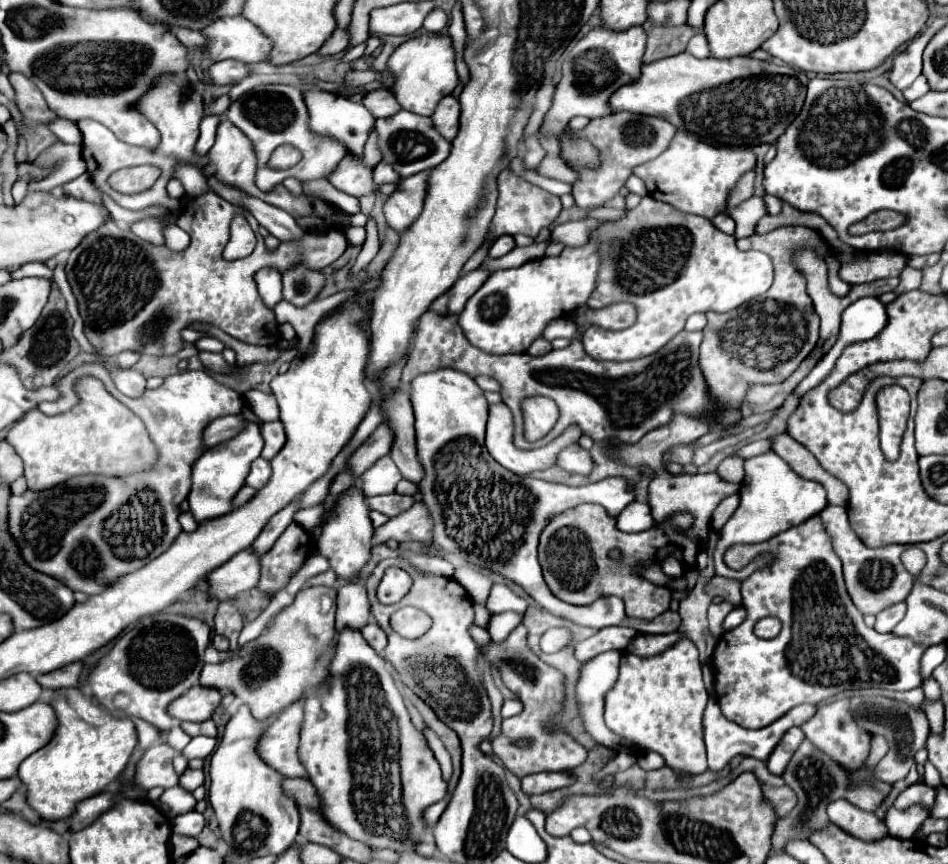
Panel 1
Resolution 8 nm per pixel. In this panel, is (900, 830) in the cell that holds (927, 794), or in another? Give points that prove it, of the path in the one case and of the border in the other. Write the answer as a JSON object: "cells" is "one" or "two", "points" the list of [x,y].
{"cells":"two","points":[[894,806],[897,809],[903,810],[908,809],[909,807],[911,807],[911,805],[921,804],[931,811]]}

